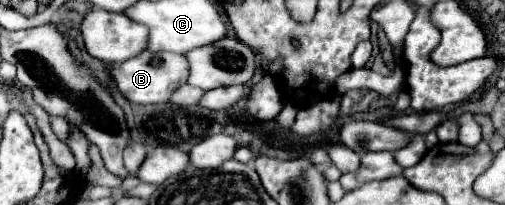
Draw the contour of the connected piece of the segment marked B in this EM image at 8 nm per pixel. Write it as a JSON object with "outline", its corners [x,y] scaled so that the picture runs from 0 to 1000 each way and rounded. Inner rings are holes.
{"outline":[[[281,249],[277,268],[226,317],[226,337],[218,346],[222,385],[230,395],[230,424],[238,434],[238,454],[257,493],[257,502],[277,502],[277,512],[293,512],[293,502],[329,502],[337,454],[345,434],[352,434],[356,415],[368,405],[372,376],[372,298],[364,288],[364,268],[352,259],[301,259],[301,249]]]}

